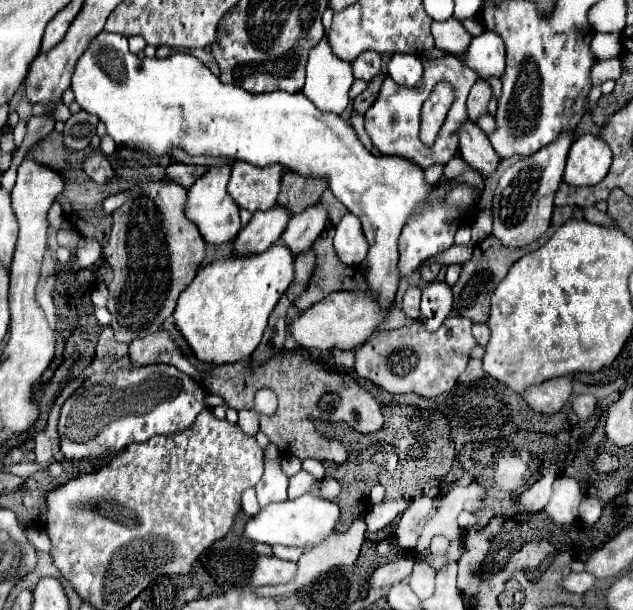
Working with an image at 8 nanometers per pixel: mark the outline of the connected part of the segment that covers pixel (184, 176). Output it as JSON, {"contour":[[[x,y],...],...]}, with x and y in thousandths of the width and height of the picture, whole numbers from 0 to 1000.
{"contour":[[[275,266],[262,275],[262,292],[291,308],[300,308],[325,279],[329,279],[325,272],[297,272],[288,266]]]}

